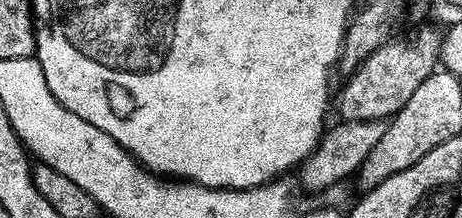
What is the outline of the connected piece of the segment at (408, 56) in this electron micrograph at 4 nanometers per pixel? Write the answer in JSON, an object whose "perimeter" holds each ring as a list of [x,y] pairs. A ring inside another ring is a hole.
{"perimeter":[[[426,25],[407,37],[385,41],[362,61],[355,73],[345,78],[346,86],[336,97],[336,113],[344,121],[386,121],[412,99],[416,87],[428,79],[440,65],[442,33]]]}

